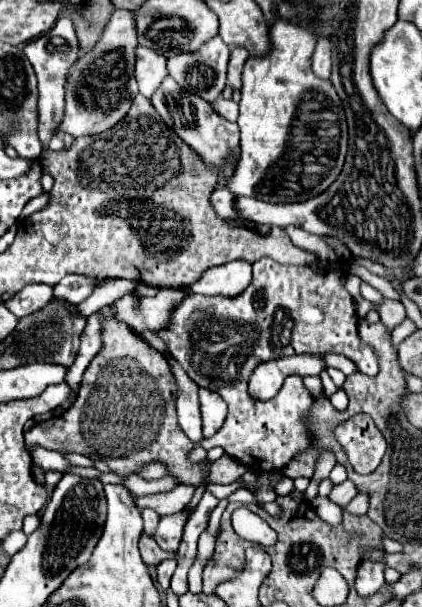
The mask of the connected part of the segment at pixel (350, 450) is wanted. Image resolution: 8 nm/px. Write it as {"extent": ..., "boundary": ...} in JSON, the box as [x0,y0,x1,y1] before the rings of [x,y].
{"extent":[333,415,385,473],"boundary":[[[355,415],[345,423],[339,423],[333,433],[357,473],[371,473],[381,463],[385,443],[369,415]]]}

